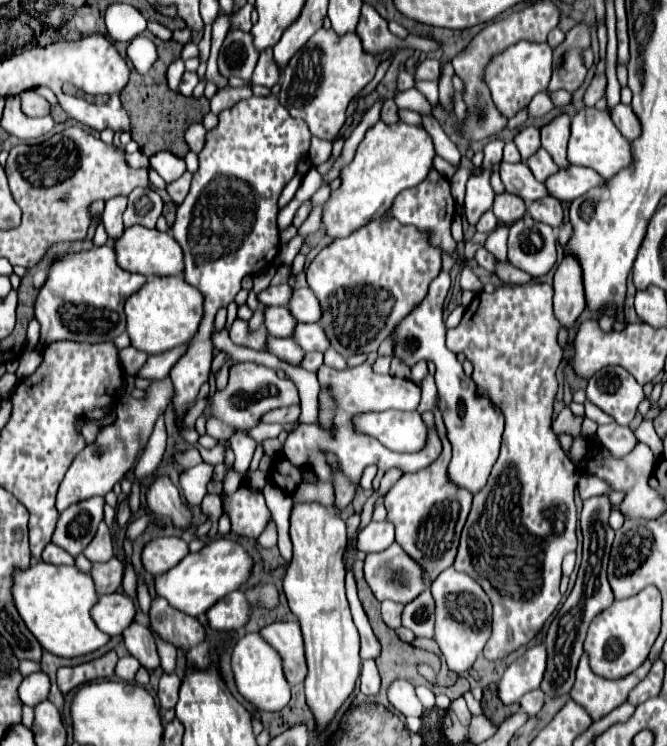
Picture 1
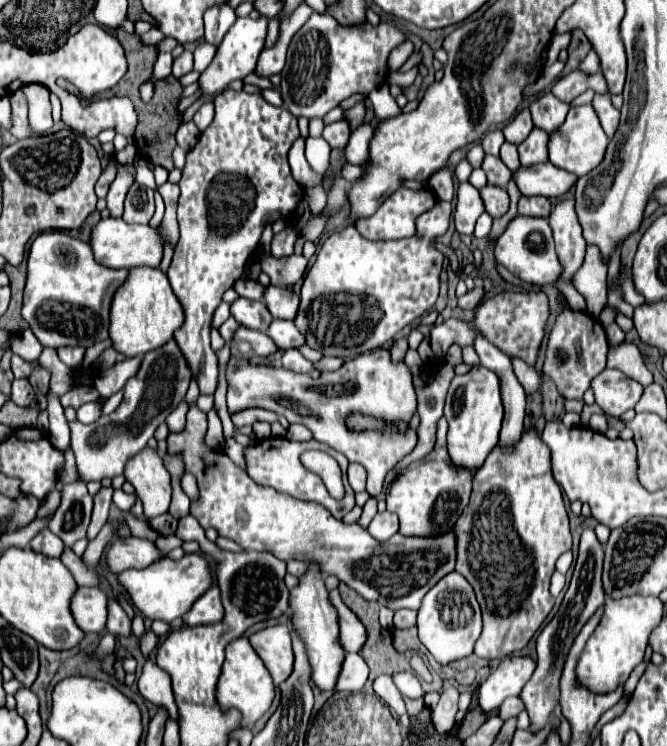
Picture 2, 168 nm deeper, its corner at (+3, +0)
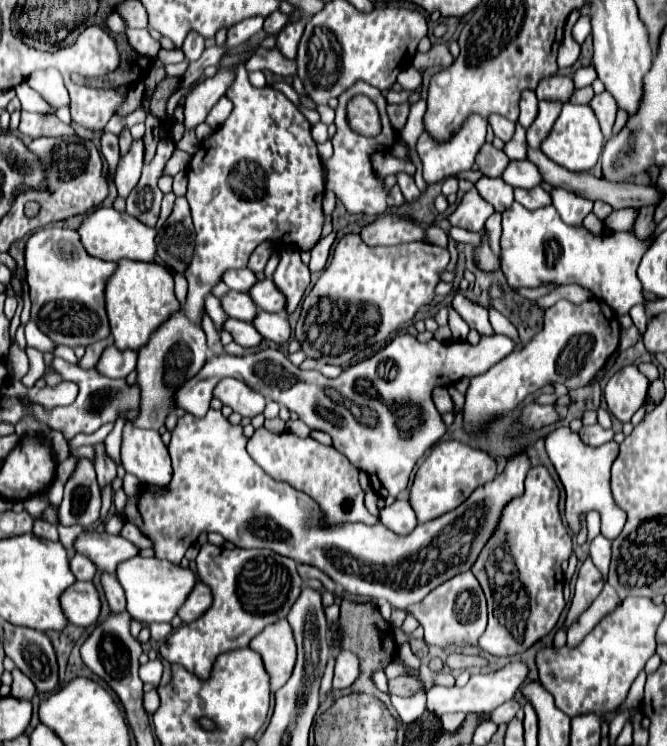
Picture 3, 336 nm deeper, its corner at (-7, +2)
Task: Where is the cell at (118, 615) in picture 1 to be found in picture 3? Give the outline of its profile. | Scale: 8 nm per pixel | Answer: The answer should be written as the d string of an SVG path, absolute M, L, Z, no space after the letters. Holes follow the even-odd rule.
M75 582L71 588L67 588L61 596L61 610L67 616L67 620L75 626L87 628L97 622L99 610L101 610L101 600L97 594L97 588L93 582Z

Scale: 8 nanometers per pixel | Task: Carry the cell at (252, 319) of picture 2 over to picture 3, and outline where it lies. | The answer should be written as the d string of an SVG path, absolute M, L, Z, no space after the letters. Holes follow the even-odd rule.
M227 292L221 298L221 306L227 316L245 320L245 322L251 322L255 318L255 312L259 310L259 308L255 308L255 304L251 304L251 298L243 292Z

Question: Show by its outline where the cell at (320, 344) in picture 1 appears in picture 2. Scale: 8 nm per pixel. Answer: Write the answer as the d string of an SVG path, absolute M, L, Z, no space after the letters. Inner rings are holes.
M273 320L267 334L273 338L273 342L277 342L281 350L305 346L305 336L299 332L295 322L289 320Z

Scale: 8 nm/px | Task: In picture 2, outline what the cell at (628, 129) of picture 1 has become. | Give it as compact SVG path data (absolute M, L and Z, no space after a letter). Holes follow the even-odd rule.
M595 94L593 108L595 108L595 112L597 112L599 120L601 120L601 126L603 126L605 134L609 138L613 138L613 134L619 128L619 118L621 118L619 110L611 104L611 98L609 96L601 96L601 94Z

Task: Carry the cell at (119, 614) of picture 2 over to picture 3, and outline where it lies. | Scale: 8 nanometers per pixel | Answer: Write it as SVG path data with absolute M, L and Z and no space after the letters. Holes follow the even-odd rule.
M103 572L103 574L101 574L101 586L103 586L103 592L105 592L105 598L107 598L109 608L111 608L113 612L125 610L125 596L123 596L123 588L121 588L121 584L117 582L115 574Z

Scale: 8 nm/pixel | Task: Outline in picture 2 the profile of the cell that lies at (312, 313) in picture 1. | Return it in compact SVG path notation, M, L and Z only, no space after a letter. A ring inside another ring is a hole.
M269 284L265 290L265 302L267 302L267 308L273 314L273 318L295 320L295 316L299 312L301 298L291 288Z

